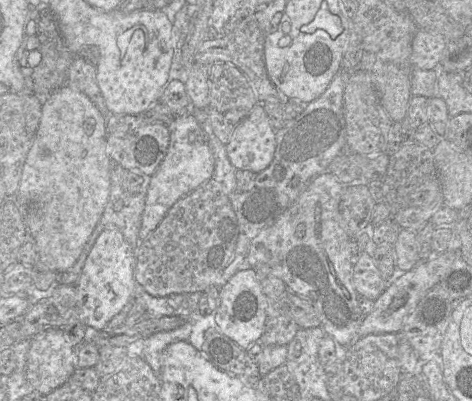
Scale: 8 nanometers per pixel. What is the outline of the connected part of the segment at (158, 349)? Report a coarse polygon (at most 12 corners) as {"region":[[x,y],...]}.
{"region":[[190,318],[177,329],[152,334],[127,346],[160,376],[164,350],[188,341]]}

